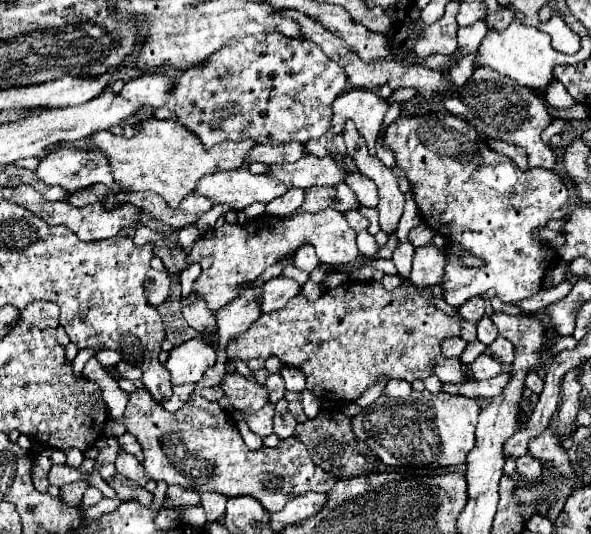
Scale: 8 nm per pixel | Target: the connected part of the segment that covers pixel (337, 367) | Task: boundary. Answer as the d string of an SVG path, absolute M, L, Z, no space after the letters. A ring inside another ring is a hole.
M346 281L324 291L316 301L298 293L284 309L262 315L244 335L240 335L240 339L228 345L228 357L238 357L242 361L252 357L278 357L282 365L304 371L306 387L314 391L316 397L330 403L350 403L376 383L380 375L410 383L416 379L428 379L434 375L434 361L442 357L442 341L454 335L460 335L460 321L434 305L430 289L402 285L394 291L386 291L378 281Z

